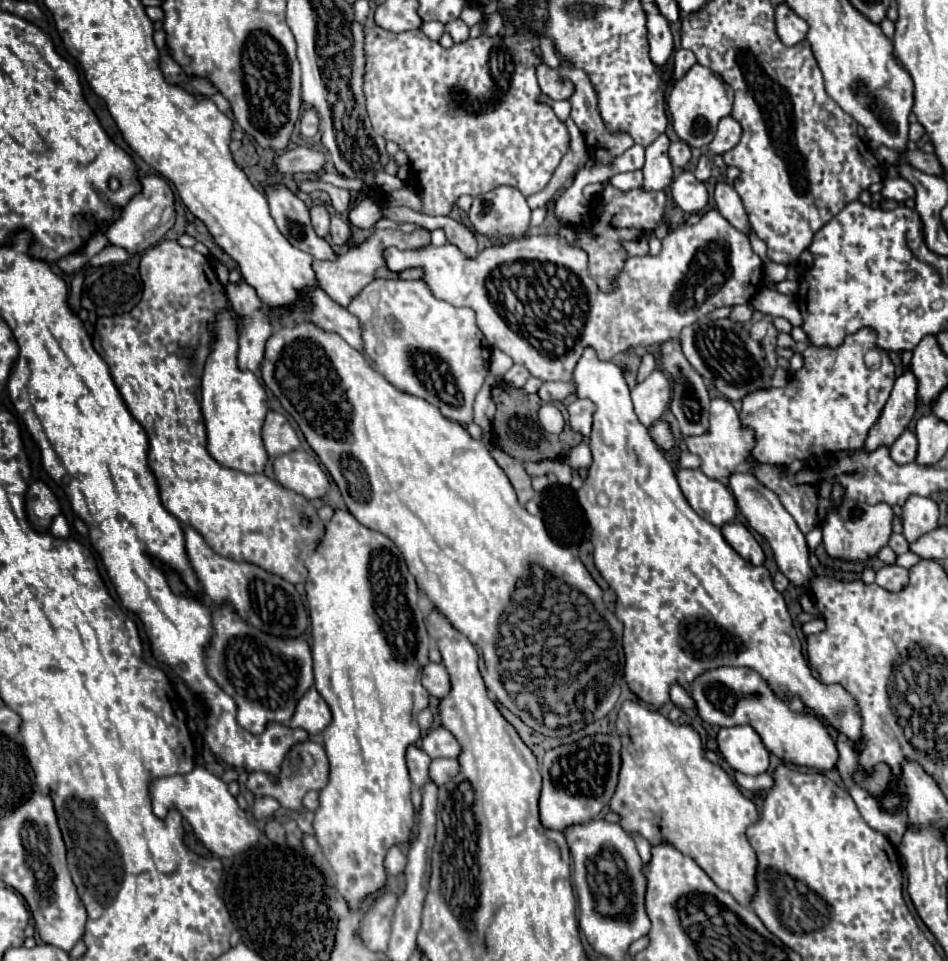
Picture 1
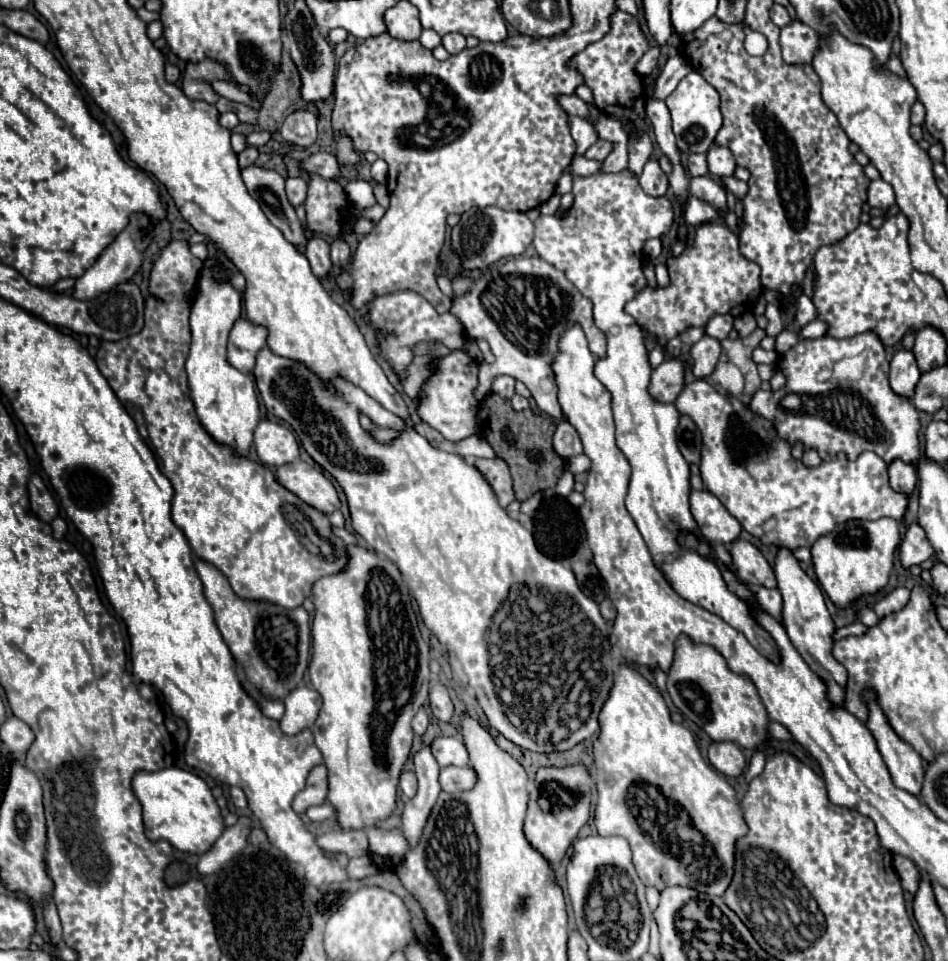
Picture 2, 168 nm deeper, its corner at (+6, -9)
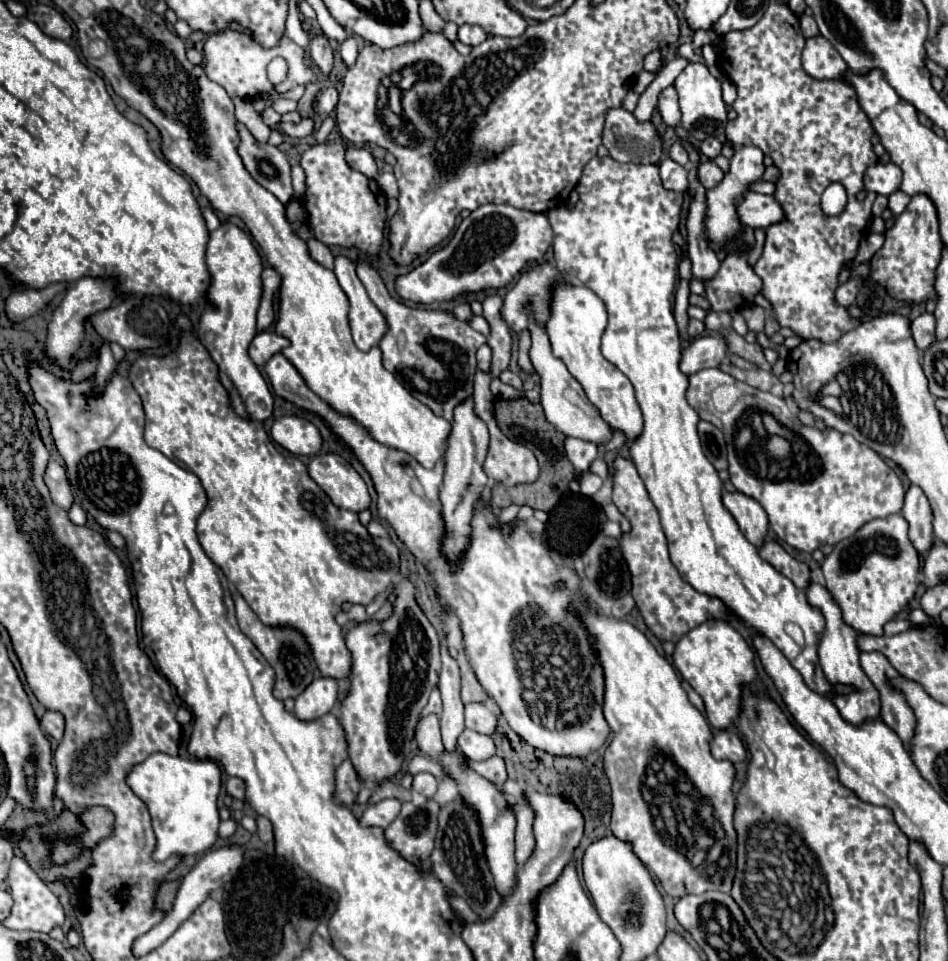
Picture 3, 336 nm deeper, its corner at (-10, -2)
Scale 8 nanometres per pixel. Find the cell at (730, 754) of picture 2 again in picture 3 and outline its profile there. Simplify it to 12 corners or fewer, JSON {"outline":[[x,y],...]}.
{"outline":[[722,730],[712,740],[716,760],[744,762],[746,748],[732,730]]}

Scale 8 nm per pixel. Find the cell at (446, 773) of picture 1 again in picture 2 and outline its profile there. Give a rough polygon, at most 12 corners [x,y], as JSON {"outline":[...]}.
{"outline":[[472,767],[440,769],[440,785],[448,793],[476,785]]}

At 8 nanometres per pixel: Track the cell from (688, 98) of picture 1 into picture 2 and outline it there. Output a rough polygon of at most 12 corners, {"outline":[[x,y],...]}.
{"outline":[[690,71],[666,97],[680,151],[706,153],[720,95]]}

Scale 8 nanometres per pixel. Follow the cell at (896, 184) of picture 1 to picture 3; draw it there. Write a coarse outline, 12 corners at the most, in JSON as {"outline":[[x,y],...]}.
{"outline":[[874,164],[864,174],[866,190],[890,196],[902,184],[896,164]]}

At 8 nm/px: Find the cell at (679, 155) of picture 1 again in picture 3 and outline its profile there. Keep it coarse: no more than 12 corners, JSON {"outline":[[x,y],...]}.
{"outline":[[680,142],[670,148],[670,158],[680,166],[688,164],[688,152]]}

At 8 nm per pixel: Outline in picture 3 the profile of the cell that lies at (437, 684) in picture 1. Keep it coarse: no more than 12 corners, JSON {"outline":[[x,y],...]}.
{"outline":[[480,702],[466,708],[466,728],[492,734],[496,714]]}

